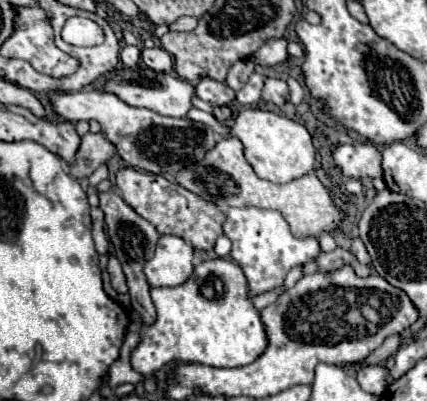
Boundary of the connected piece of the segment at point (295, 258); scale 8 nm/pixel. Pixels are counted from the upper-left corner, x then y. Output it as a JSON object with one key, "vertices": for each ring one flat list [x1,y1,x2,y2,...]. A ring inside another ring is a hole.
{"vertices":[[229,208,225,212,223,232,231,238,231,260,243,270,249,286,249,298,283,286,287,272,297,264,311,262,319,252,317,238,295,238,277,210,265,208]]}

